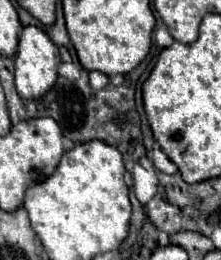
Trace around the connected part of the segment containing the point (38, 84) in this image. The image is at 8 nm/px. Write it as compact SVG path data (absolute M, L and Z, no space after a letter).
M24 26L16 52L16 90L30 100L42 96L58 78L58 46L38 26Z

